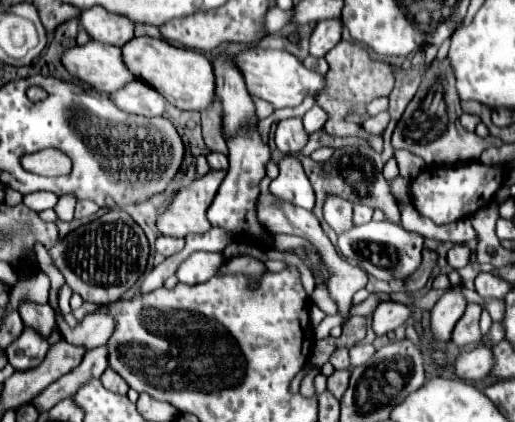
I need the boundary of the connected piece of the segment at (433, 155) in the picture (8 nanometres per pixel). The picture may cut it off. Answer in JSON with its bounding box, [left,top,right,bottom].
[393,58,497,166]

